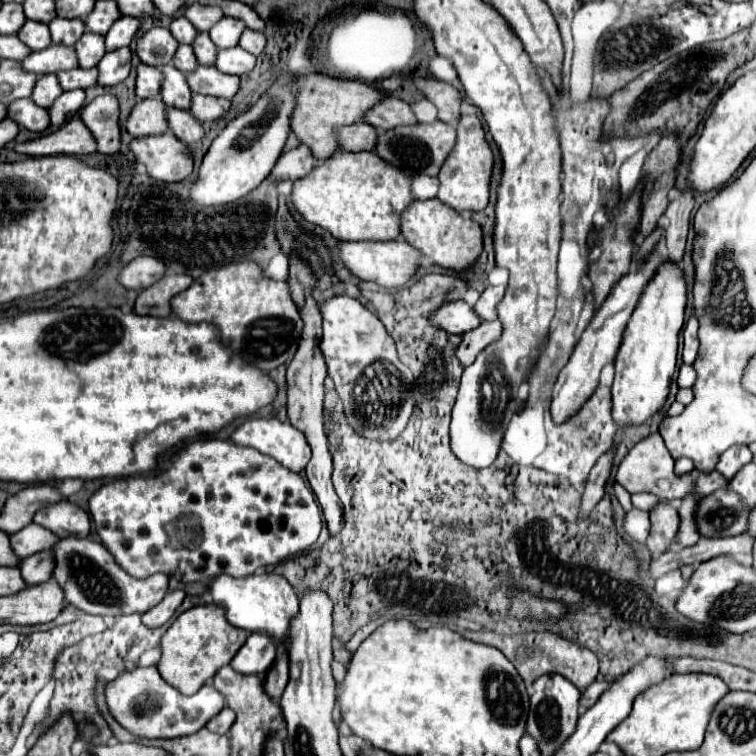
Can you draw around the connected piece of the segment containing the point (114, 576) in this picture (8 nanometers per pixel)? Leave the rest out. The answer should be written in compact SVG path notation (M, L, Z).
M68 536L60 538L58 544L52 548L54 554L54 572L52 578L58 582L58 586L64 590L64 600L88 614L98 614L98 616L120 616L120 614L130 614L138 612L144 614L152 606L162 600L162 596L168 590L168 576L158 572L148 578L134 578L126 570L122 570L116 562L114 556L98 542L92 542L90 538L78 538L78 536Z

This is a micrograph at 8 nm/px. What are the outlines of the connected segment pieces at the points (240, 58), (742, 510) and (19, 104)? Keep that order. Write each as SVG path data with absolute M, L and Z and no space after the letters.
M234 46L234 48L224 48L224 50L218 50L218 56L216 56L216 62L214 66L224 72L224 74L246 74L254 68L256 64L256 56L252 56L250 52L242 50L240 46Z
M718 488L718 492L698 500L694 520L700 536L726 538L746 532L748 512L750 510L740 502L738 494L730 492L728 488Z
M30 98L10 102L8 104L8 118L26 130L32 130L32 132L42 132L50 124L48 110L36 106Z

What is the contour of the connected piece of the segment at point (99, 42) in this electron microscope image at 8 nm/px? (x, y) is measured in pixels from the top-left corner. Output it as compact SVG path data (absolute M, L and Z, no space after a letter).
M84 32L82 38L74 44L74 50L76 50L76 56L78 56L78 64L82 68L94 68L98 64L98 60L106 54L104 36Z

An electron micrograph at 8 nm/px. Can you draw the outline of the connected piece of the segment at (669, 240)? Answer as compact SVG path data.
M684 192L680 198L670 202L666 210L666 246L668 246L668 260L672 264L680 264L684 256L684 246L686 246L686 234L688 234L688 222L690 222L690 212L694 206L694 198L690 192Z

